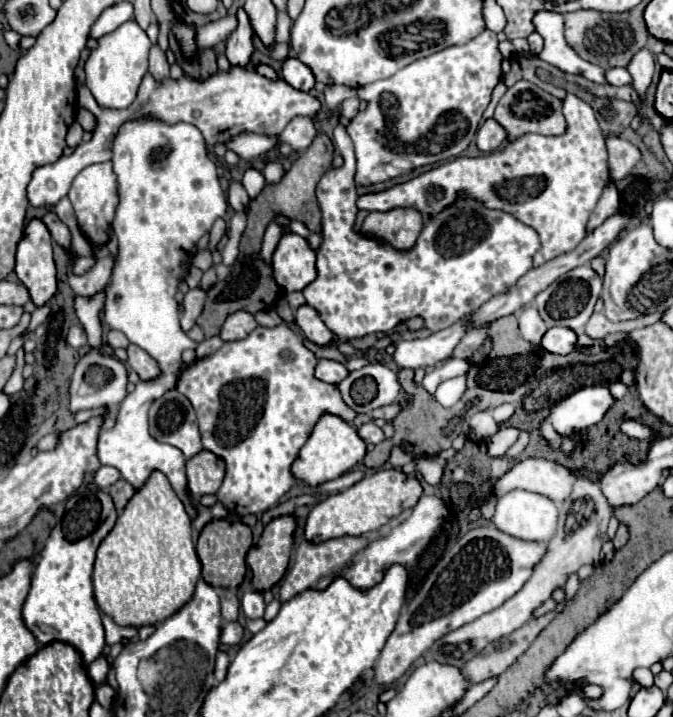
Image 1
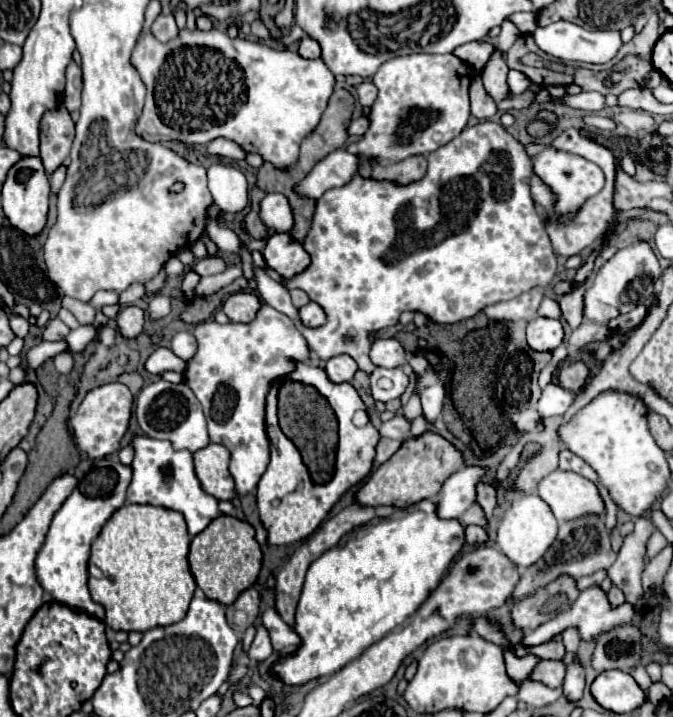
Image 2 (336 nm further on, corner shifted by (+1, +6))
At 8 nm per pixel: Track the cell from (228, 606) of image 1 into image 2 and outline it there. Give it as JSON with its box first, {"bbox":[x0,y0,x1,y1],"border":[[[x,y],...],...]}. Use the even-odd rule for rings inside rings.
{"bbox":[226,588,260,634],"border":[[[256,588],[244,590],[232,606],[226,606],[228,624],[236,634],[244,634],[248,626],[254,624],[260,612],[260,594]]]}

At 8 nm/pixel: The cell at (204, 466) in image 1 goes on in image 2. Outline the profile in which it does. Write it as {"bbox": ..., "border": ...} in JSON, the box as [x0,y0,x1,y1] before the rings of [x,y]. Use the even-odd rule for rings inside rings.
{"bbox":[194,442,236,500],"border":[[[210,442],[206,448],[194,452],[194,466],[200,486],[206,494],[216,500],[234,500],[236,488],[234,478],[228,470],[230,454],[222,444]]]}

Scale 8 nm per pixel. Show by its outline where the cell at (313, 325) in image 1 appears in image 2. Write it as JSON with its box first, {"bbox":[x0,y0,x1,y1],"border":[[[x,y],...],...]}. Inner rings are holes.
{"bbox":[300,302,326,328],"border":[[[308,302],[306,306],[300,308],[300,320],[306,328],[318,328],[326,322],[326,314],[316,302]]]}

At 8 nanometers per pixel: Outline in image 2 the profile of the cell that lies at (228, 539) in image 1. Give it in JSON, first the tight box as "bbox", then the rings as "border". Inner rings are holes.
{"bbox":[188,520,262,606],"border":[[[214,520],[214,524],[210,522],[206,530],[194,536],[188,556],[198,588],[206,594],[208,600],[216,600],[218,604],[224,606],[232,604],[240,596],[240,592],[244,592],[248,586],[256,582],[260,572],[260,560],[262,560],[260,544],[254,538],[254,528],[246,522],[236,522],[236,524],[238,526],[234,526],[232,520],[232,528],[230,528],[230,526],[222,526],[218,520]]]}

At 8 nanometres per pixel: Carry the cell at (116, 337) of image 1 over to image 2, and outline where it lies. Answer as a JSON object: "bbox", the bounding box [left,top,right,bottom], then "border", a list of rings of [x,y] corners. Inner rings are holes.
{"bbox":[62,296,96,326],"border":[[[64,296],[64,298],[62,298],[62,306],[64,306],[64,308],[68,308],[68,310],[78,318],[78,322],[80,322],[82,326],[84,326],[84,324],[92,324],[92,322],[94,322],[96,308],[92,308],[90,304]]]}

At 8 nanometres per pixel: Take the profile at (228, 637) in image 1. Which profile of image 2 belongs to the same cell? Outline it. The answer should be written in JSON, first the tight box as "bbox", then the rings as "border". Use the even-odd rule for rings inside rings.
{"bbox":[262,608,302,654],"border":[[[268,608],[262,614],[262,624],[268,628],[270,640],[272,640],[272,646],[274,646],[276,652],[280,652],[280,654],[294,654],[300,648],[300,644],[302,644],[300,636],[294,632],[292,626],[288,626],[276,614],[276,608]]]}

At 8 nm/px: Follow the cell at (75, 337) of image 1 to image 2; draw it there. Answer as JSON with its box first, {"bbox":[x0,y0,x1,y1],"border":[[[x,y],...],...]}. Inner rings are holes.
{"bbox":[42,318,70,342],"border":[[[52,318],[52,320],[44,326],[44,330],[42,330],[42,340],[48,340],[48,342],[64,340],[68,332],[70,332],[70,328],[68,328],[60,318]]]}

